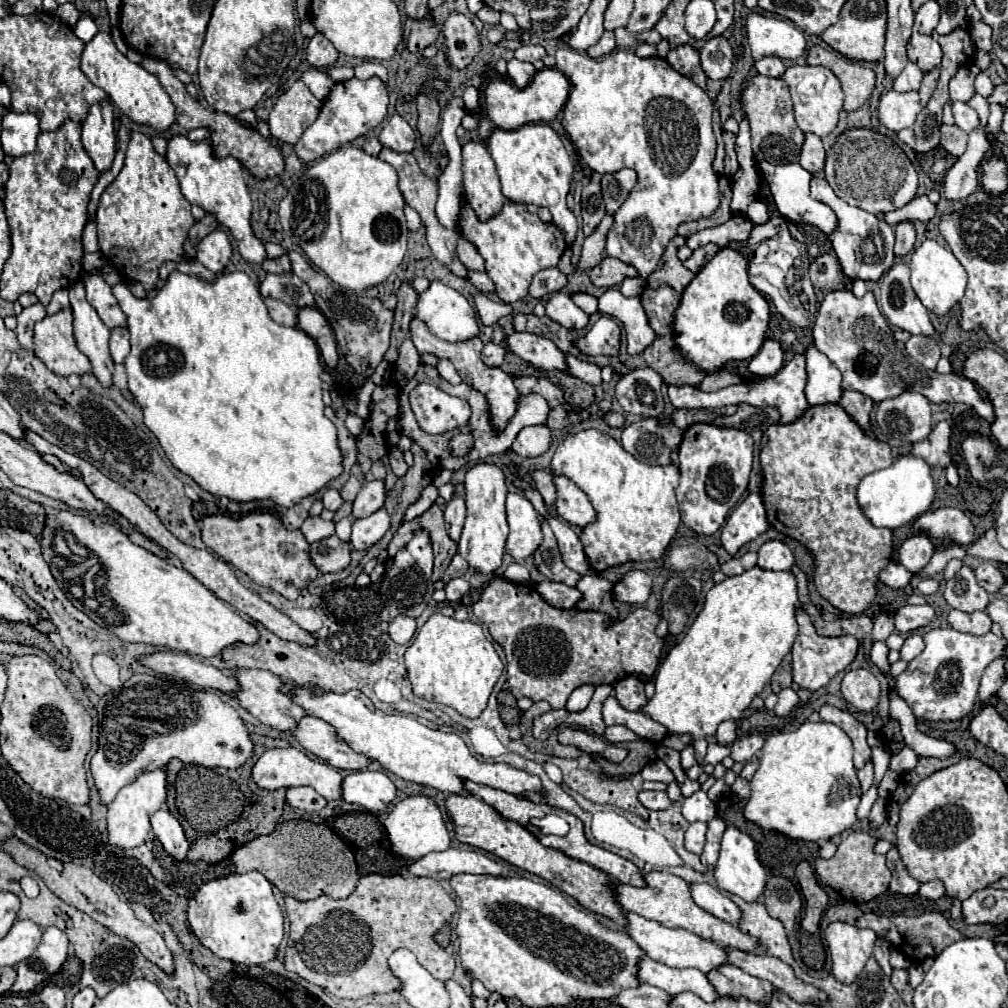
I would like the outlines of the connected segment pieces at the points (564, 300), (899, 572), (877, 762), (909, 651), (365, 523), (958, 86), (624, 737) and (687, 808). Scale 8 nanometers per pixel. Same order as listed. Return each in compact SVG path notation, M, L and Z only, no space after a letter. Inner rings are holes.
M562 291L554 293L546 301L546 315L568 329L584 329L588 323L588 315L578 305L574 305L570 295Z
M890 561L890 563L880 571L878 579L880 579L884 585L892 587L892 589L902 589L902 587L906 587L906 585L910 583L912 573L910 573L902 563Z
M884 745L872 747L872 761L874 761L874 785L880 783L882 775L888 771L888 761L890 761L892 753L890 749L886 749Z
M914 633L914 635L910 635L910 637L904 641L904 647L900 649L900 657L902 657L904 661L912 661L916 655L922 653L922 649L924 649L924 637L918 635L918 633Z
M385 508L378 509L368 517L354 519L352 523L352 547L354 549L368 549L372 547L382 535L390 529L391 519Z
M964 63L958 67L956 75L950 79L950 99L968 101L974 95L974 79L980 73L976 63Z
M621 725L607 727L604 732L604 737L607 741L614 744L642 739L634 732Z
M696 791L694 797L686 797L682 805L682 815L688 821L710 821L716 815L716 807L704 791ZM708 803L708 805L706 805Z

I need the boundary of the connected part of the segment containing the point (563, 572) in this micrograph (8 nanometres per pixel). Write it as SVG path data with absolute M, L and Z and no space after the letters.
M544 521L542 523L542 533L544 533L544 541L542 545L534 551L534 563L536 569L548 579L548 581L556 581L556 583L564 583L568 587L576 587L576 583L580 581L580 575L574 573L572 569L568 569L562 559L560 559L560 551L556 545L556 537L550 529L550 525Z

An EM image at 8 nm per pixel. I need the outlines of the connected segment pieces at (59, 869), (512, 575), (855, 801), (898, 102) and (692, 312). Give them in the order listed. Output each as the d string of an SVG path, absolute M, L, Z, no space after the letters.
M16 837L6 841L6 845L2 845L2 849L6 853L10 853L14 857L14 861L18 861L18 865L34 871L36 875L40 875L44 879L44 883L52 889L54 895L58 895L62 901L66 901L68 905L84 911L86 915L90 915L94 921L98 921L100 925L104 925L106 929L110 929L112 933L116 935L122 935L126 937L128 941L132 941L140 953L150 959L154 965L158 965L164 973L168 975L174 975L174 959L172 959L172 953L170 949L166 947L166 941L162 937L162 933L158 933L156 929L152 929L150 925L146 925L144 921L140 921L134 911L130 909L130 905L126 901L122 901L112 885L108 885L104 879L100 879L92 869L88 869L86 865L76 865L76 863L62 863L62 861L56 861L52 857L46 857L44 853L36 851L36 849L30 849L28 845L24 845L22 841L18 841Z
M518 563L508 565L503 576L510 581L516 581L516 583L526 583L526 581L530 579L529 571L526 569L526 567Z
M806 721L790 733L770 735L762 747L758 771L750 781L752 795L744 807L744 817L760 825L762 829L780 831L792 839L820 841L820 839L830 839L834 835L840 835L842 831L850 829L856 823L856 809L862 797L852 755L854 749L850 737L838 725L826 721L818 721L818 723Z
M888 91L880 97L880 105L878 105L880 121L890 131L902 131L906 127L912 127L920 111L922 105L916 91L908 91L908 93Z
M720 249L690 281L676 309L674 333L678 351L704 371L716 371L732 359L752 359L768 329L770 307L766 297L748 281L748 261L736 249Z

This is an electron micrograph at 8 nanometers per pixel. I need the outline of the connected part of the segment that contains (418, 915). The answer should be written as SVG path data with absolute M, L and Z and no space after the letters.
M366 875L360 877L356 891L346 899L332 899L332 897L318 897L312 901L298 901L294 897L286 899L286 915L290 921L290 935L288 947L284 955L284 967L308 983L314 983L336 997L342 999L360 999L372 993L392 993L398 991L400 979L390 971L388 957L396 949L410 949L418 963L426 967L436 979L448 981L454 975L454 955L446 953L436 941L434 933L440 929L456 911L456 903L450 895L442 889L442 885L430 877L414 877L414 875Z

